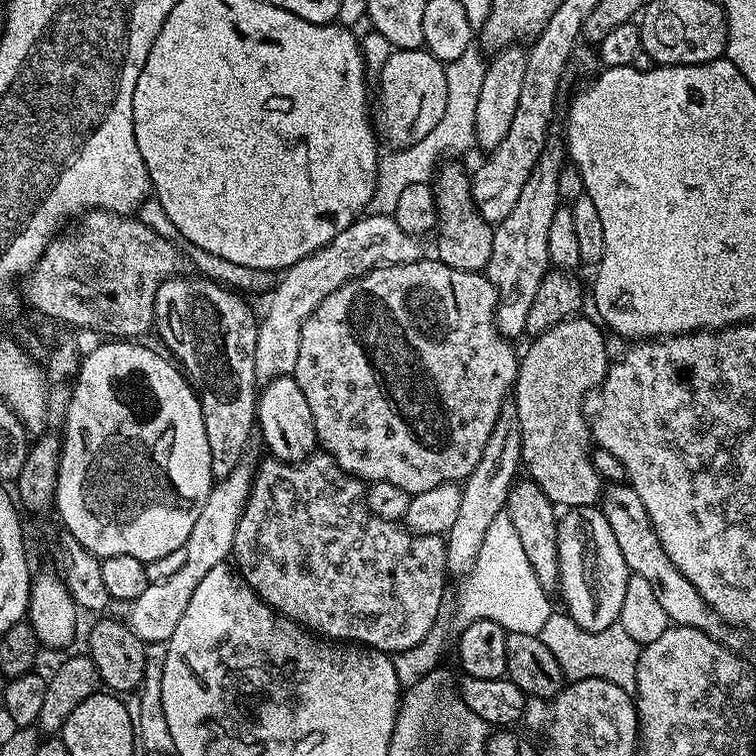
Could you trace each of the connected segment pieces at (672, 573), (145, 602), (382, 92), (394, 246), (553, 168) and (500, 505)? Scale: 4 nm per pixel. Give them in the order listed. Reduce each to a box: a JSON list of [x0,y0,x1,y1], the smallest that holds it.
[[598,482,744,652],[126,462,253,646],[374,48,446,149],[254,214,425,382],[486,134,566,338],[446,402,522,573]]

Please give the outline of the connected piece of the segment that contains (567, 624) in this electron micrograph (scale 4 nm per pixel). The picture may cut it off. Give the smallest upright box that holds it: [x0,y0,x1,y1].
[539,610,641,693]

